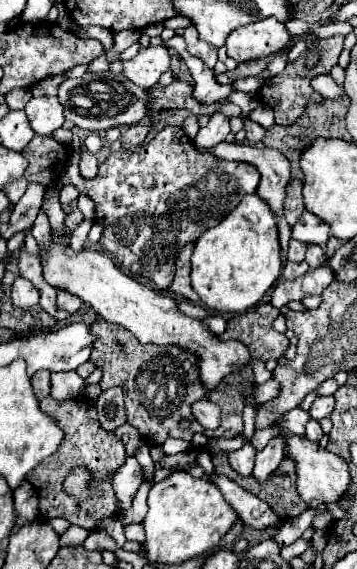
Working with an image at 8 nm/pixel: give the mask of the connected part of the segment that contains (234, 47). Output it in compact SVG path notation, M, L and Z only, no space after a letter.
M263 19L259 23L251 23L247 27L239 27L231 31L227 37L227 55L237 63L267 57L289 43L291 35L287 33L285 25L277 19Z

